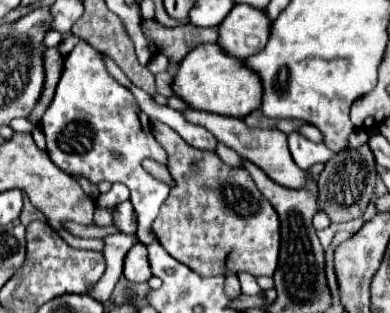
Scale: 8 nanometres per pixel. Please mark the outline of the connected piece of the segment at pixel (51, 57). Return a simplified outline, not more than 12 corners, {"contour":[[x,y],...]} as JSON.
{"contour":[[58,46],[46,50],[46,88],[28,116],[38,124],[54,98],[64,58]]}

